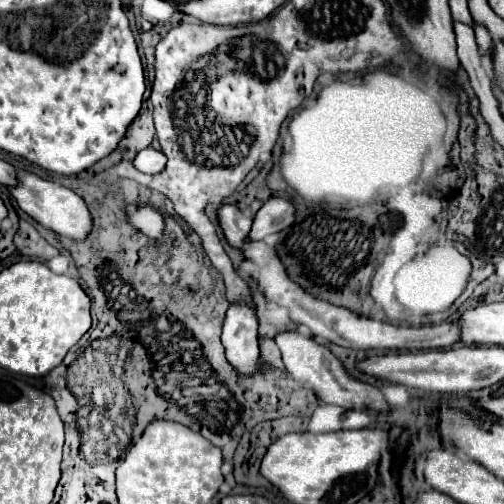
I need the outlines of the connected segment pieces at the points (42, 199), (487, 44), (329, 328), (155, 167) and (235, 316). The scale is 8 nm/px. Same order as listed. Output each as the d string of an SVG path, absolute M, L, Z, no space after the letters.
M17 169L17 185L9 187L9 193L17 199L17 205L27 215L31 215L35 221L39 221L43 227L47 227L55 233L81 241L81 237L85 237L85 233L89 233L89 229L91 229L91 217L89 217L89 209L87 209L85 201L75 191L71 191L63 185L57 185L35 173Z
M473 21L473 29L475 29L475 37L477 37L477 45L479 45L481 55L487 55L489 49L491 49L491 35L489 35L489 31L481 23L475 23L475 21Z
M223 205L219 209L219 225L229 241L231 247L239 249L245 257L245 261L255 265L255 273L251 277L255 279L261 293L275 301L277 305L283 305L289 309L289 317L311 331L315 337L323 337L339 347L347 349L409 349L409 351L421 351L421 349L447 349L457 343L457 333L453 333L453 317L439 323L439 325L423 325L423 327L405 327L405 325L391 325L379 319L361 319L353 315L353 311L335 307L331 303L319 301L305 293L295 281L289 279L285 273L285 267L275 251L275 247L269 247L265 241L249 241L251 231L251 219L241 215L241 211L235 205Z
M147 147L135 157L133 163L139 171L153 175L153 173L159 173L161 169L165 169L165 161L167 161L167 157L161 151L157 151L153 147Z
M231 305L223 325L223 347L229 365L241 377L257 373L257 315L247 305Z

